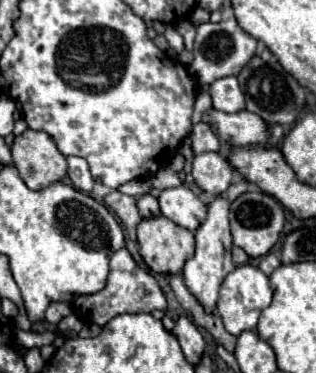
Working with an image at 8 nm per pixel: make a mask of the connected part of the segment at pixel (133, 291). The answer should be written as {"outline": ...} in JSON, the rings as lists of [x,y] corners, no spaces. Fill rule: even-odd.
{"outline":[[[120,248],[112,254],[110,274],[108,274],[108,282],[106,282],[104,290],[74,300],[74,310],[78,314],[82,314],[88,322],[98,324],[98,326],[104,326],[116,314],[124,314],[124,312],[140,314],[140,312],[152,312],[156,308],[166,310],[166,298],[164,298],[160,286],[156,284],[156,280],[134,262],[134,258],[130,256],[130,252],[126,248]]]}

